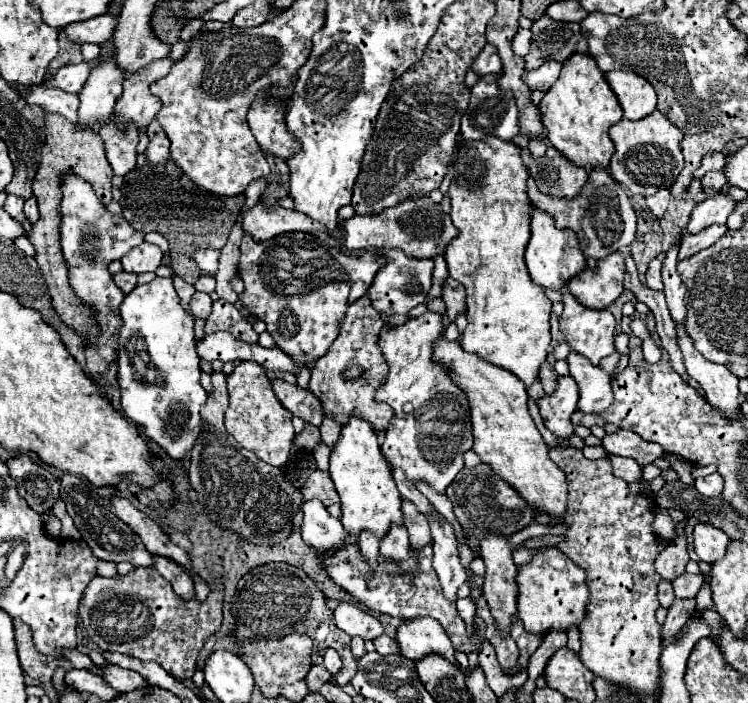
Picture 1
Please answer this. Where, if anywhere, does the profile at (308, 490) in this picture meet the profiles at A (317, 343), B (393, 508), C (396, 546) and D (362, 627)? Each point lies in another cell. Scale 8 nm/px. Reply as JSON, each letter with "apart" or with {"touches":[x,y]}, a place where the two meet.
{"A":"apart","B":{"touches":[334,486]},"C":"apart","D":"apart"}

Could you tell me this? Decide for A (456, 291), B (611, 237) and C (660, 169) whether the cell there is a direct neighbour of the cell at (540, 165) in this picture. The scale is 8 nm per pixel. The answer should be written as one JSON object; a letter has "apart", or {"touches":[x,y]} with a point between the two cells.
{"A":"apart","B":{"touches":[560,197]},"C":"apart"}

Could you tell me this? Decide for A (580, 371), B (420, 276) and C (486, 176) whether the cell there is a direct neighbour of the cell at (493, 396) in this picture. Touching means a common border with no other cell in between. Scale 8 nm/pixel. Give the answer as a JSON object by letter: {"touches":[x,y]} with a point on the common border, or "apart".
{"A":"apart","B":"apart","C":{"touches":[492,363]}}

